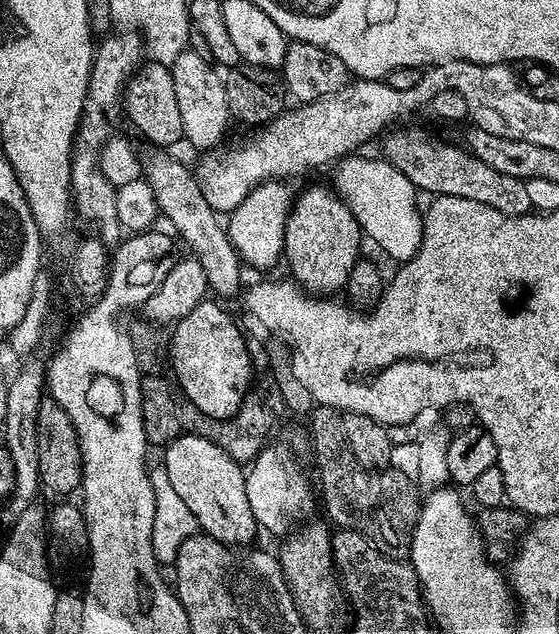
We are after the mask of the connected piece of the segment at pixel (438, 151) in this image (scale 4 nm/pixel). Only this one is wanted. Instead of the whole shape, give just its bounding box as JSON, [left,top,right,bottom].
[385,130,532,218]

